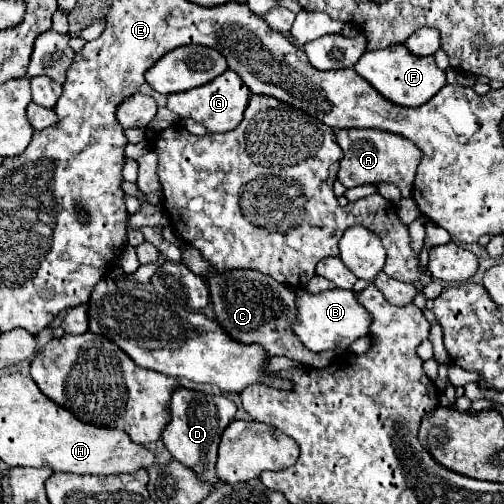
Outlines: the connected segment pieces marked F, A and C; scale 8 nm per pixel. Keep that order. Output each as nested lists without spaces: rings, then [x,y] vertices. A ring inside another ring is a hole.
[[[402,43],[390,45],[386,49],[366,51],[362,59],[354,65],[354,71],[362,79],[366,79],[384,99],[400,107],[424,105],[428,99],[432,99],[436,91],[440,91],[446,85],[446,73],[436,67],[434,57],[416,57]]]
[[[338,129],[336,139],[338,145],[344,149],[344,157],[340,161],[338,171],[338,179],[344,187],[356,187],[366,183],[376,185],[380,181],[388,181],[402,191],[402,197],[412,195],[416,165],[422,153],[406,137],[382,129]]]
[[[184,245],[182,253],[184,253],[184,265],[190,267],[190,271],[204,273],[208,277],[214,319],[234,341],[248,343],[248,345],[258,343],[264,347],[266,355],[286,355],[288,359],[314,369],[322,369],[330,365],[334,351],[314,355],[312,351],[306,351],[306,347],[302,347],[302,343],[298,343],[294,335],[290,335],[290,323],[294,321],[294,299],[296,299],[294,291],[290,291],[286,285],[272,281],[268,275],[262,275],[260,271],[252,271],[252,269],[214,273],[210,263],[202,257],[202,253],[196,247]]]

